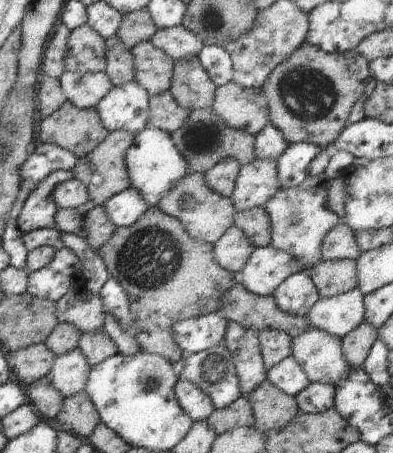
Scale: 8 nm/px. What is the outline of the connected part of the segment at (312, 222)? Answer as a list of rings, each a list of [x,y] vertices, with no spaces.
[[[324,174],[315,177],[308,175],[297,187],[279,189],[264,205],[270,217],[270,245],[300,259],[306,265],[306,269],[321,261],[320,245],[327,232],[337,224],[344,223],[328,208],[327,190],[330,183]]]

